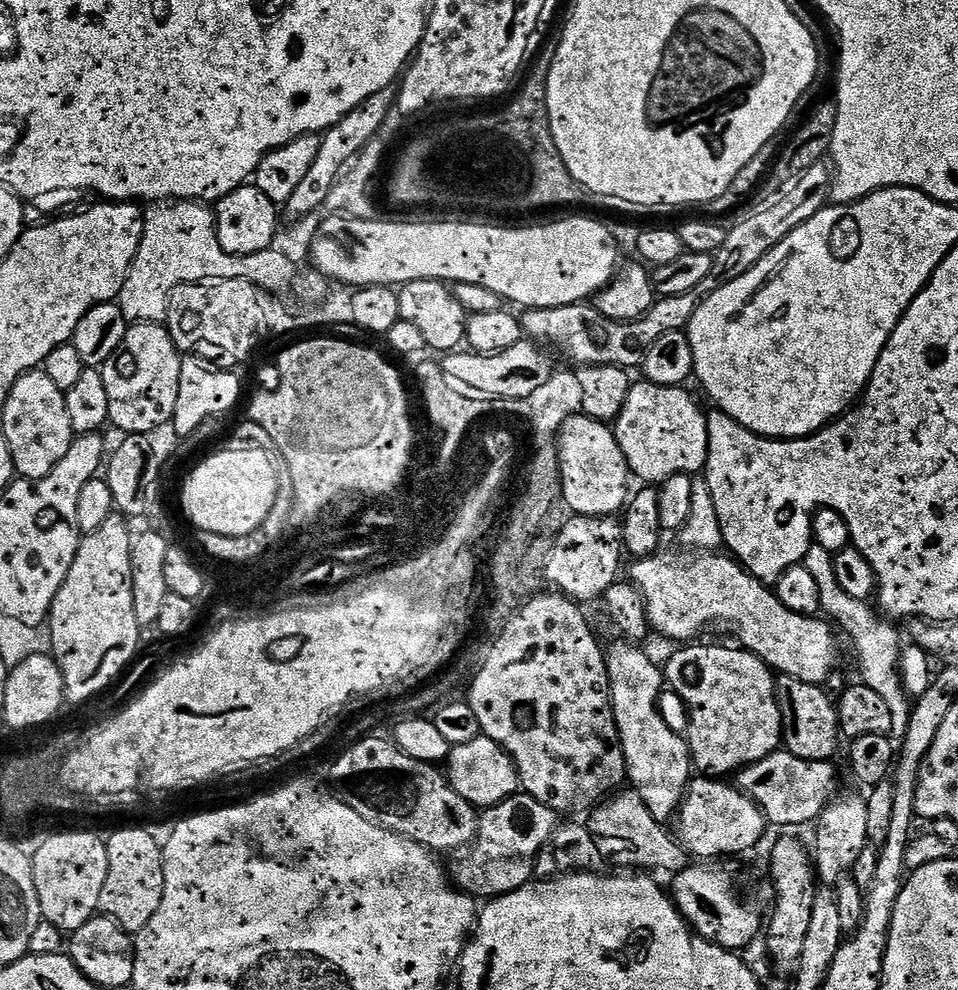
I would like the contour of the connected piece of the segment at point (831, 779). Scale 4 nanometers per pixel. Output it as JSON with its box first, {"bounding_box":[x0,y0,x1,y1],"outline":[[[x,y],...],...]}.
{"bounding_box":[734,750,837,825],"outline":[[[777,750],[762,758],[757,764],[739,769],[735,773],[734,784],[759,806],[769,825],[811,825],[819,821],[820,815],[837,795],[834,765],[835,763],[827,760],[803,760],[786,750]]]}

